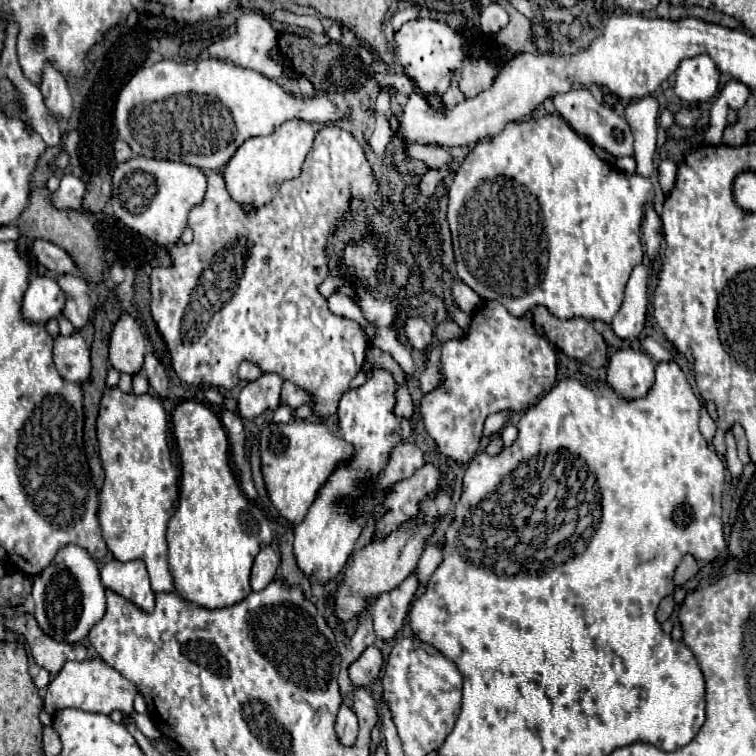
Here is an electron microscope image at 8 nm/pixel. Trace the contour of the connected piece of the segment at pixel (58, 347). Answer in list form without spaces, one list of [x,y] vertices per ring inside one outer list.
[[[74,332],[54,338],[54,364],[62,378],[82,384],[90,374],[90,348],[84,338]]]

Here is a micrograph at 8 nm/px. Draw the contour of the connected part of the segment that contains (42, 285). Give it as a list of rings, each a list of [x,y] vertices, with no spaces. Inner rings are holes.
[[[50,276],[32,278],[28,290],[24,292],[22,316],[30,324],[46,324],[52,318],[58,318],[64,310],[64,292]]]

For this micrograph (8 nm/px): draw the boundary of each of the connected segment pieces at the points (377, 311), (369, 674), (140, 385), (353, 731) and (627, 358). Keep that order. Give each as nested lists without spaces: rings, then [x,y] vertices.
[[[358,290],[360,302],[358,306],[362,308],[366,320],[370,320],[376,326],[392,326],[392,318],[394,318],[394,302],[388,298],[372,298],[370,292],[366,290]]]
[[[368,646],[362,656],[350,664],[350,680],[354,686],[370,686],[384,664],[382,652],[376,646]]]
[[[138,372],[134,374],[134,380],[132,380],[132,392],[134,394],[146,394],[148,392],[148,378],[144,376],[144,372]]]
[[[348,704],[340,706],[338,718],[336,718],[336,732],[342,744],[354,744],[358,736],[358,718],[356,718],[356,712]]]
[[[618,350],[606,368],[608,386],[626,402],[644,398],[654,384],[654,360],[640,350]]]

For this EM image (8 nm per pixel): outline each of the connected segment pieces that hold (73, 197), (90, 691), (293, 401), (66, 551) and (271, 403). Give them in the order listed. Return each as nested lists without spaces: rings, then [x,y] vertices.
[[[64,174],[56,192],[50,194],[50,204],[58,210],[78,210],[84,198],[84,184],[72,174]]]
[[[102,658],[84,660],[84,662],[66,662],[64,668],[58,672],[58,676],[48,684],[48,692],[46,692],[46,698],[44,698],[44,710],[50,716],[58,714],[64,708],[80,708],[80,710],[98,712],[98,714],[110,714],[114,710],[120,710],[120,712],[130,714],[134,718],[137,727],[146,736],[151,736],[148,734],[148,728],[143,728],[151,726],[150,718],[134,712],[133,704],[136,694],[138,694],[136,686],[132,682],[128,682],[112,666],[108,666]]]
[[[284,380],[284,384],[282,384],[282,402],[288,404],[290,408],[294,408],[294,410],[302,404],[312,406],[312,398],[302,388],[296,388],[296,384],[292,384],[288,380]]]
[[[74,544],[64,546],[52,564],[34,576],[32,598],[36,602],[36,622],[44,634],[58,642],[76,644],[88,636],[90,628],[104,618],[106,598],[100,572],[90,554]]]
[[[264,374],[254,382],[248,382],[238,398],[238,410],[242,418],[256,418],[266,408],[276,410],[280,404],[282,378],[276,374]]]

